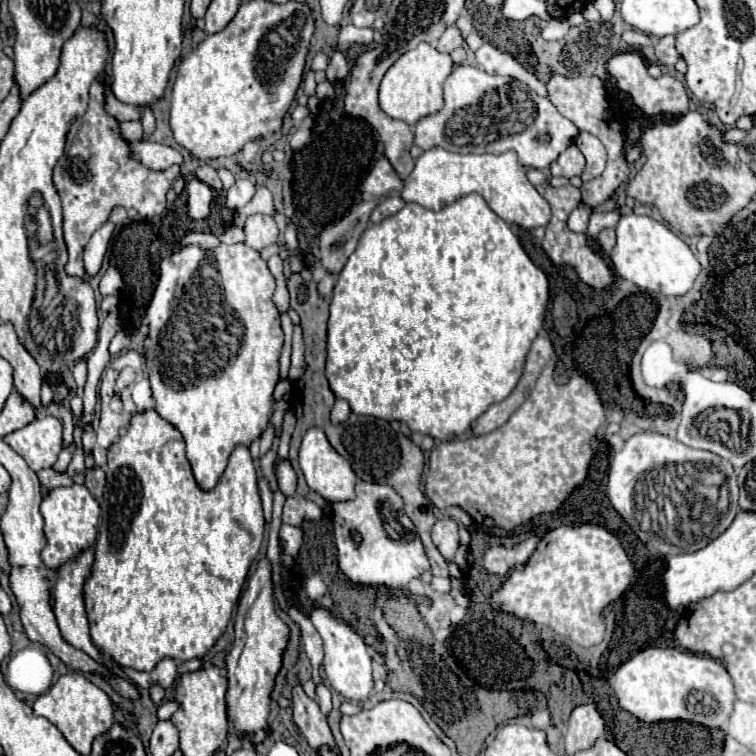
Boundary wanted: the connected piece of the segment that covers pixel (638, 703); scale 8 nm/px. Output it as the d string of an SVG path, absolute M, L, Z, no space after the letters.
M646 648L638 652L614 672L610 684L620 706L648 724L688 720L708 728L722 728L730 718L736 698L732 678L722 662L674 648Z

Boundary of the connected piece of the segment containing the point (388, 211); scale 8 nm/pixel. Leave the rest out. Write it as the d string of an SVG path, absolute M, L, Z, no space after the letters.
M398 194L388 196L388 198L384 198L384 200L374 208L370 220L372 220L372 222L380 222L380 220L384 220L384 218L396 214L402 206L404 206L404 200L402 200Z

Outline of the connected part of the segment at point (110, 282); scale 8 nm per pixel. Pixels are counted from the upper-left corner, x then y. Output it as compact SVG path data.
M108 268L104 272L102 280L100 280L100 292L102 292L102 296L110 296L110 294L118 296L120 288L122 288L122 276L120 276L120 272L116 268Z

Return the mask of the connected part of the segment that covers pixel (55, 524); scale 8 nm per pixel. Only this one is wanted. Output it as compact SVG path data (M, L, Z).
M72 484L50 490L42 500L40 514L44 518L44 530L48 540L46 550L42 550L42 562L46 562L46 566L50 566L52 570L58 570L70 558L76 558L78 552L82 552L84 548L94 546L100 520L100 504L86 486Z

